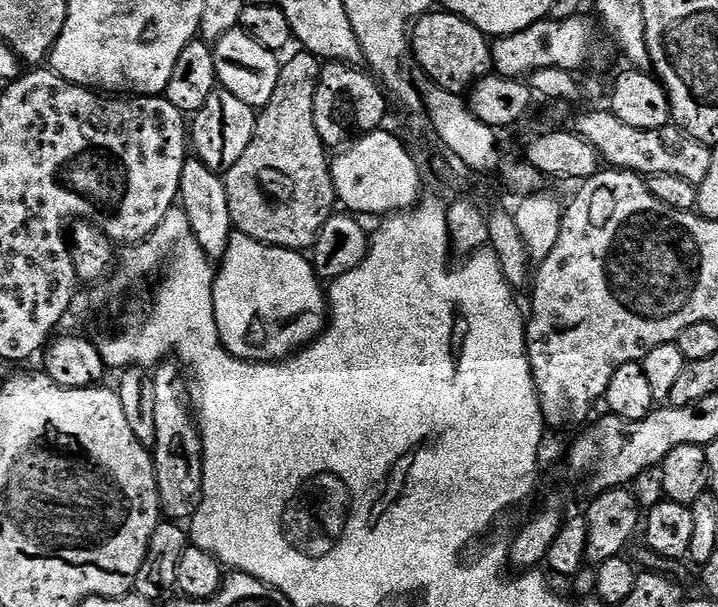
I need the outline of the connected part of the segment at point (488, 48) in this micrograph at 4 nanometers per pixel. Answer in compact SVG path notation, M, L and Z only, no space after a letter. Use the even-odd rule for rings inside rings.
M429 10L410 28L410 56L420 63L420 72L442 90L467 93L481 77L489 75L492 67L492 45L482 30L452 12Z

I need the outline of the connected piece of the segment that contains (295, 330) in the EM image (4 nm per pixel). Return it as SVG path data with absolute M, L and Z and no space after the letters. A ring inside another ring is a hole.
M239 234L233 235L232 241L228 243L228 249L223 260L219 261L214 272L212 281L212 293L214 294L214 318L218 322L218 334L220 341L224 343L224 348L231 354L237 356L239 360L251 360L253 362L279 362L297 352L301 348L312 343L326 327L326 292L321 281L316 275L316 269L312 266L312 261L307 255L291 248L275 248L269 244L258 242L249 236Z

